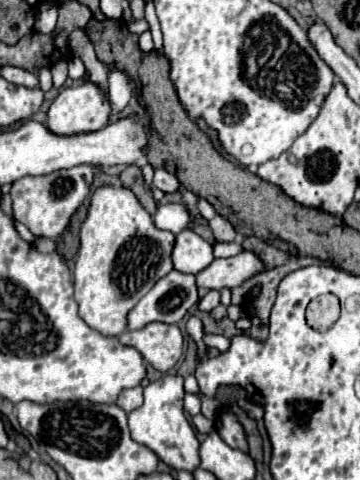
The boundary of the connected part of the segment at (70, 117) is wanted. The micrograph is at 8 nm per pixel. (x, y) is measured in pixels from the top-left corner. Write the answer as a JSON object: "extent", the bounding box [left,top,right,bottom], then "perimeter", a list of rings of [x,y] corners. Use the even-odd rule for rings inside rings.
{"extent":[47,82,111,136],"perimeter":[[[95,82],[65,88],[49,108],[47,126],[51,132],[69,136],[95,132],[109,122],[111,102]]]}

